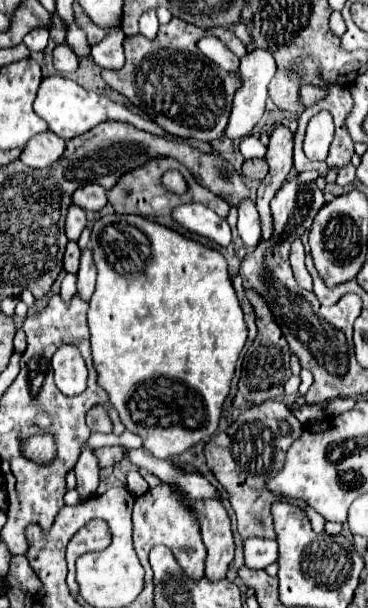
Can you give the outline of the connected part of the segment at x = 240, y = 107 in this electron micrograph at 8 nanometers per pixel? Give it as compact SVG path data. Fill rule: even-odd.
M254 49L246 57L240 59L240 75L244 79L244 87L240 87L240 91L236 91L236 95L234 95L230 123L228 123L226 131L224 131L224 135L228 139L234 141L234 139L242 139L242 137L250 135L250 131L254 129L254 125L260 121L260 117L264 115L266 109L268 86L272 77L274 77L274 73L276 73L276 61L264 49Z

